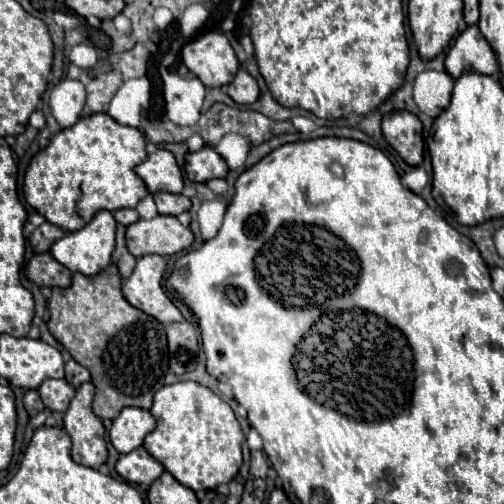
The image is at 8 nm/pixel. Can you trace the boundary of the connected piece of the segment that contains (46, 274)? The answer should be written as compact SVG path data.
M49 252L33 256L25 266L25 276L37 286L67 288L71 284L71 272L63 264L57 264Z

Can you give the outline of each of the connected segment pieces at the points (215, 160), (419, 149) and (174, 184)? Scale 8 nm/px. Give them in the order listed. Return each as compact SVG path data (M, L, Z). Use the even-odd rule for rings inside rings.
M205 146L185 156L185 172L191 182L207 182L211 178L225 178L229 168L215 148Z
M407 110L383 116L385 140L399 152L399 156L409 166L417 166L423 160L423 140L417 130L423 130L423 124L415 114Z
M159 148L155 154L147 156L145 162L135 166L135 174L145 182L149 194L155 192L179 194L183 190L181 170L169 150Z

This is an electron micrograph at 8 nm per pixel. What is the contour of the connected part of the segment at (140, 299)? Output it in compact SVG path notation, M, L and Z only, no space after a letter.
M147 254L137 260L133 274L123 282L121 290L125 300L137 310L153 316L161 324L181 322L181 312L163 294L161 278L165 272L165 260L157 254Z

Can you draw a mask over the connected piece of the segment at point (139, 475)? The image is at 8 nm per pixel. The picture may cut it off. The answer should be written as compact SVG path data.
M141 446L129 454L121 454L115 464L117 474L131 484L151 484L163 474L163 466Z

